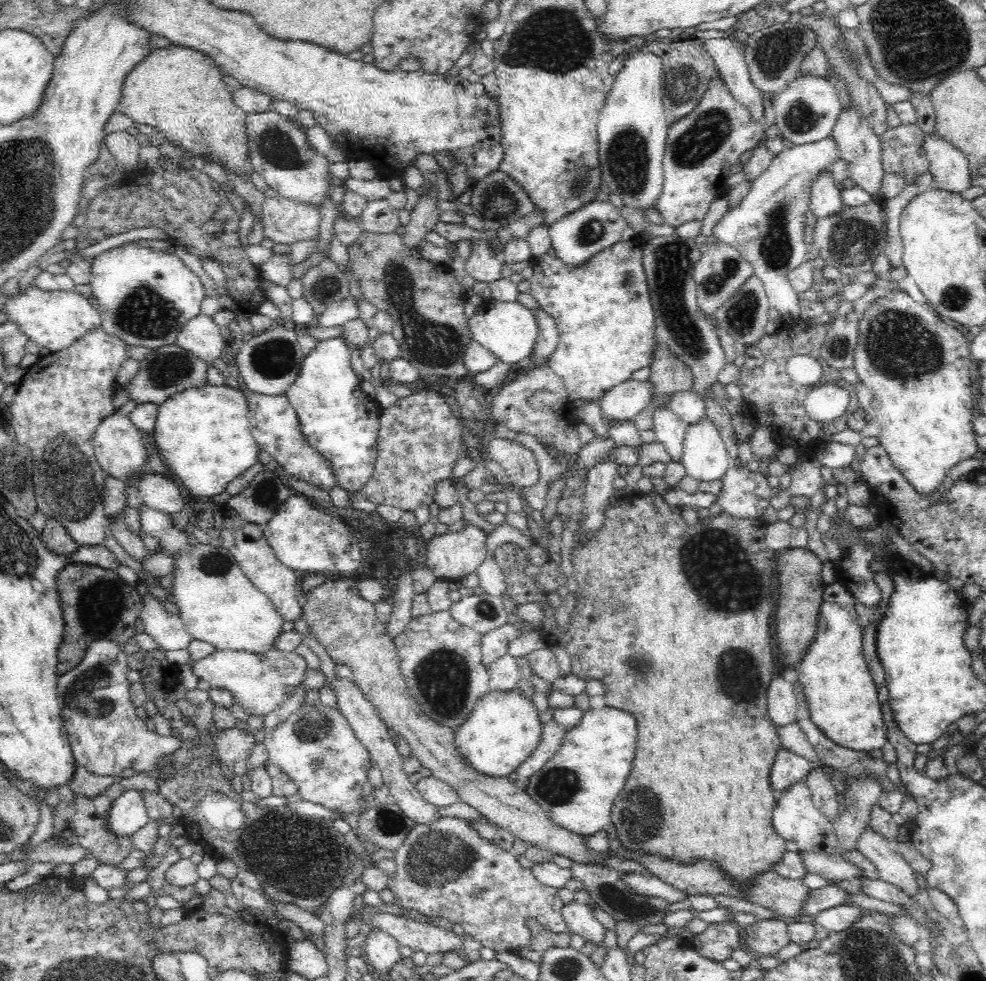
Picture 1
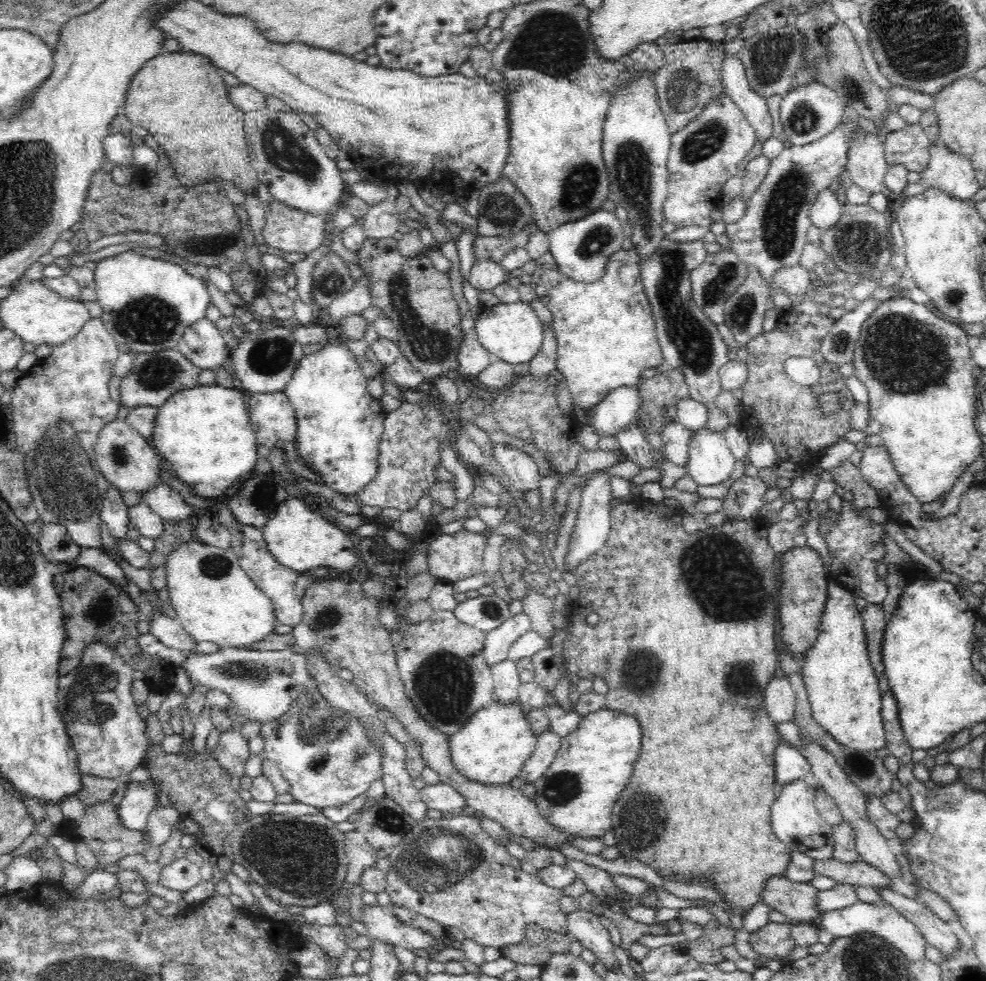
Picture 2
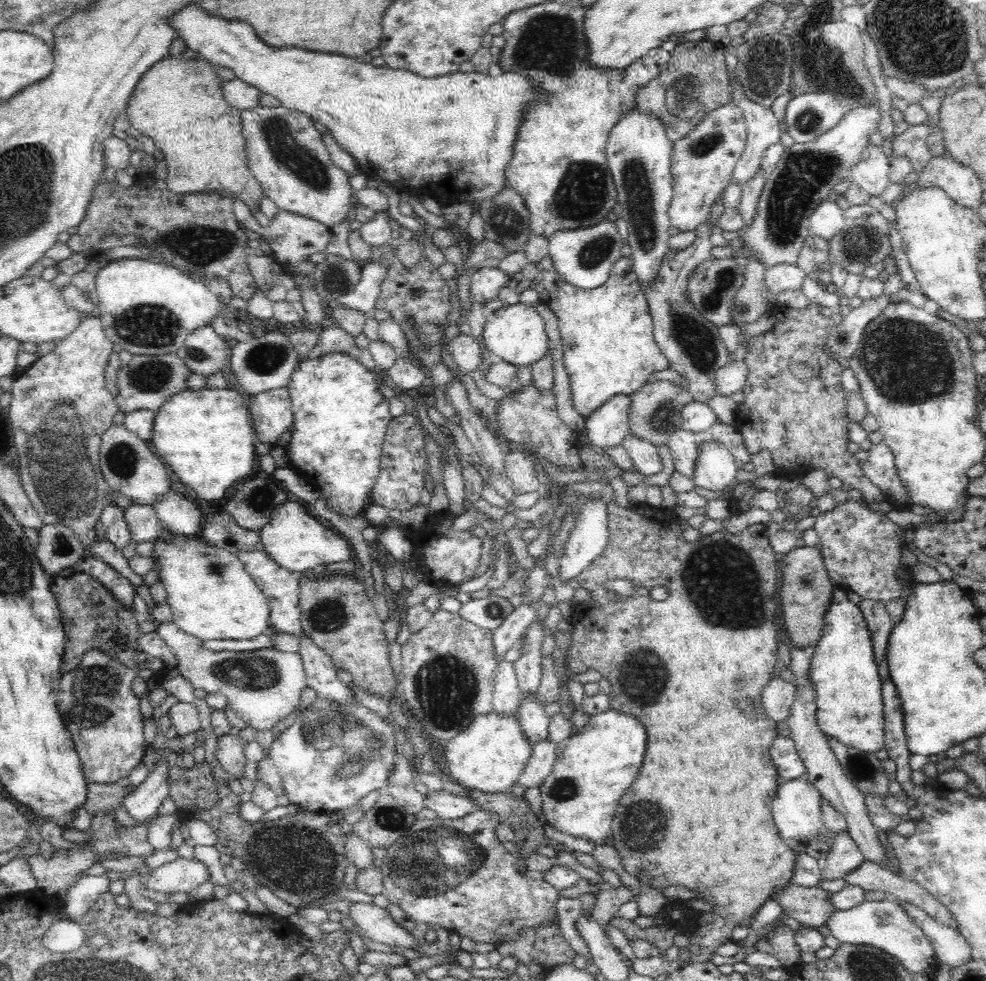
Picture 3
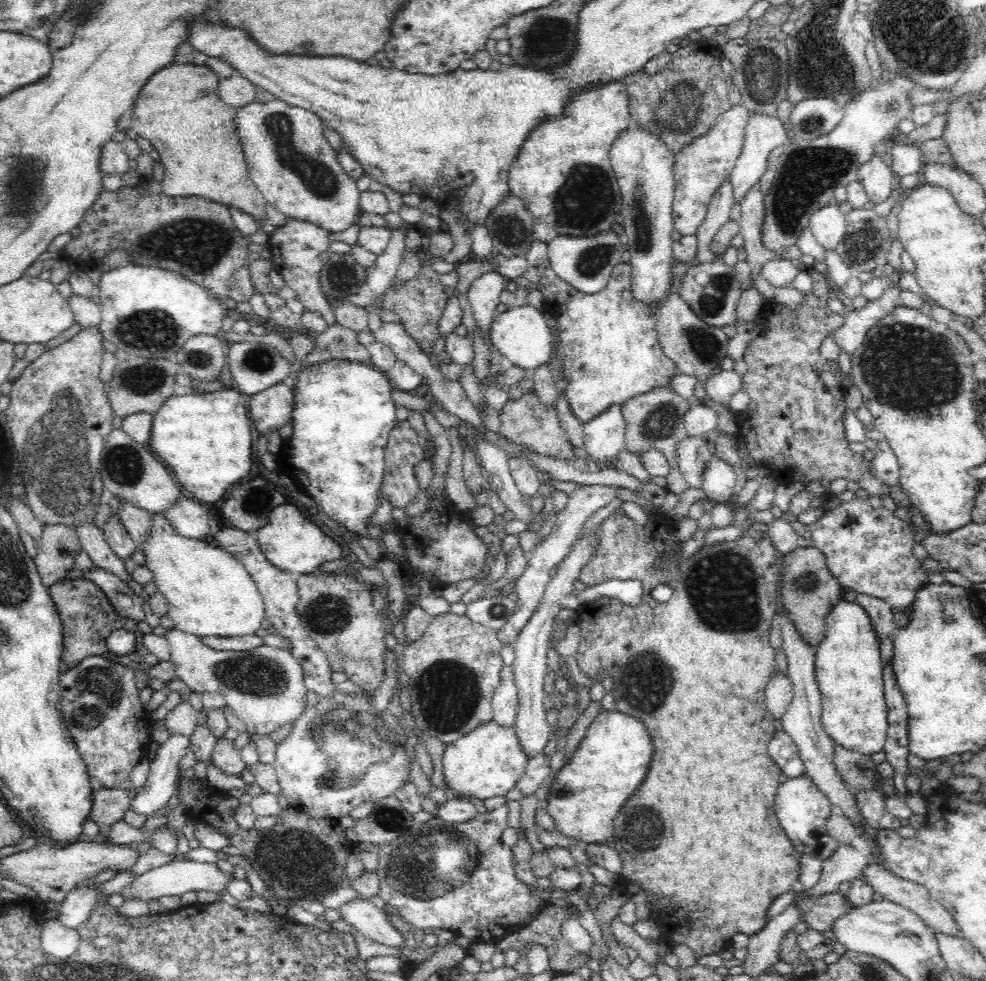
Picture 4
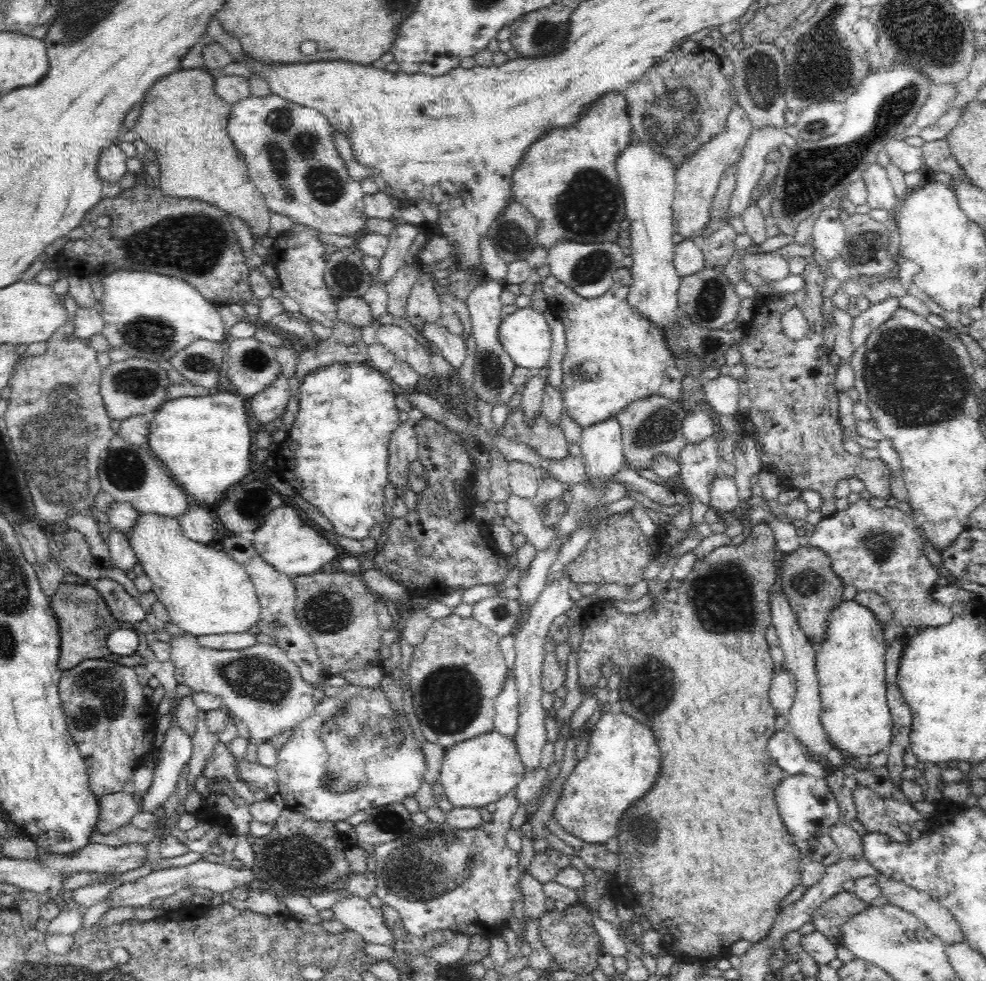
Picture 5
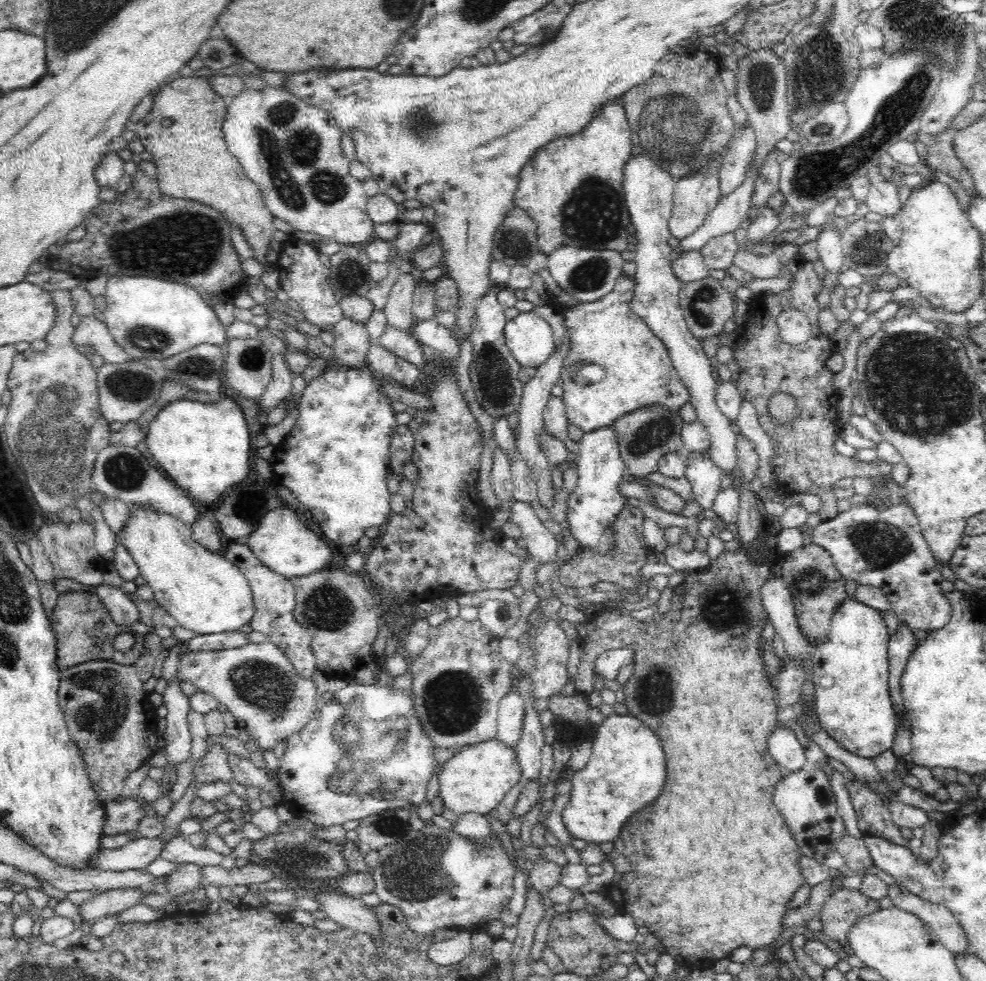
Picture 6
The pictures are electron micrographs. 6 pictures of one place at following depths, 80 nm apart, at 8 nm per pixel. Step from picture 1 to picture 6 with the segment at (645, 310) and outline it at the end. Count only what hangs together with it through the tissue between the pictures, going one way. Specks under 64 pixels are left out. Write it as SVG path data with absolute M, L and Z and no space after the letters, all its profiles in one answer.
M548 268L539 272L549 297L548 305L565 318L570 348L561 370L563 398L569 422L582 432L612 425L618 418L654 403L678 412L690 393L674 369L664 341L629 305L634 281L622 273L612 292L600 300L582 302L564 291Z

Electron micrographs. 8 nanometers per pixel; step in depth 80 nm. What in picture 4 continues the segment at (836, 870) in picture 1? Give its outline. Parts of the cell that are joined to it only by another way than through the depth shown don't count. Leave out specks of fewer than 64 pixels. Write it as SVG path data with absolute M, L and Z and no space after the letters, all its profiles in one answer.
M873 863L866 866L860 877L866 884L869 884L878 895L882 894L884 898L916 913L932 931L936 933L942 932L946 935L961 936L961 930L958 928L954 917L938 900L932 898L932 895L924 886L892 874L892 872L884 869L880 863Z

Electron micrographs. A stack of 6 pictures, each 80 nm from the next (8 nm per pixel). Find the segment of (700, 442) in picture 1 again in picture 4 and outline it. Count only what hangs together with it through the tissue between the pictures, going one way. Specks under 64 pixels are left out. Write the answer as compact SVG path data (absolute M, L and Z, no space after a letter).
M717 455L705 464L701 479L706 498L728 504L732 504L732 496L738 492L741 481L738 469Z

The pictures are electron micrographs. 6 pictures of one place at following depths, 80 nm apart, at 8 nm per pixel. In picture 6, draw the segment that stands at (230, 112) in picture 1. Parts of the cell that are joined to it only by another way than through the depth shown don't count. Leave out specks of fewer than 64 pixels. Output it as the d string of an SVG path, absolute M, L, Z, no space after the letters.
M185 72L181 77L176 75L161 85L154 96L152 110L136 124L128 123L127 128L136 132L138 140L152 154L162 194L172 198L194 199L218 210L230 223L234 222L242 230L254 258L266 266L274 258L270 240L273 238L272 232L276 230L273 225L275 217L265 205L258 185L248 178L240 162L229 152L222 131L227 106L228 100L214 93L208 77L189 76Z

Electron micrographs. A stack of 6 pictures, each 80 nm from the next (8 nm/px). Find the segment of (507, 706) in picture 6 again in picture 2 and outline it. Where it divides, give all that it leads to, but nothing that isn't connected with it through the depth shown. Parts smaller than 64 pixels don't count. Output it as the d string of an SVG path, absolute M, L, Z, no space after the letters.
M506 659L498 664L491 665L493 674L495 701L502 706L518 704L518 688L520 688L517 663Z

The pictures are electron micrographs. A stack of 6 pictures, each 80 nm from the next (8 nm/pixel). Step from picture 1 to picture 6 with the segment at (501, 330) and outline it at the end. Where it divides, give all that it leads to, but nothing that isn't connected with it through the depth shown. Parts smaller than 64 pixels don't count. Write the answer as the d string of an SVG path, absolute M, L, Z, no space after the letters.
M534 311L519 312L515 318L506 321L504 336L520 367L537 370L555 351L550 325Z

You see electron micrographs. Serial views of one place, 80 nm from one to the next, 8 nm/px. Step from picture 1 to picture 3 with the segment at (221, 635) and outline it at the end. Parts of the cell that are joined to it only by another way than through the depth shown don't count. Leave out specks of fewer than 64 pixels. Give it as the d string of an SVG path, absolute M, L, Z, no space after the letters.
M164 529L163 536L156 538L152 560L159 568L159 580L164 584L167 603L173 614L173 622L185 634L200 641L236 640L248 641L260 637L269 628L270 606L264 594L256 587L242 562L229 548L210 545L199 537L173 536Z

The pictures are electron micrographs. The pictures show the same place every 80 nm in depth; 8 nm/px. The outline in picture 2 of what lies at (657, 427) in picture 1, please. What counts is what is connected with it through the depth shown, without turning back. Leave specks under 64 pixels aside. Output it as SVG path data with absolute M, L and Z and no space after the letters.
M678 420L670 421L667 425L664 425L661 430L661 438L667 460L685 467L689 455L688 443L692 435L693 431L686 428Z

